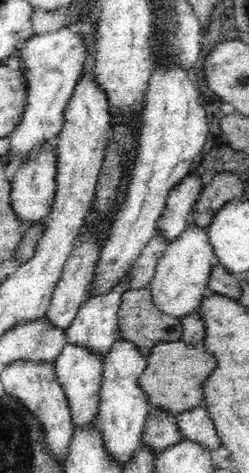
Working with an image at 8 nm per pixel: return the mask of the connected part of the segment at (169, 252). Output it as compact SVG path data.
M190 222L182 232L170 241L155 268L155 275L150 281L149 289L153 303L166 314L181 317L183 324L182 341L192 345L200 344L205 339L205 320L199 308L204 300L204 290L208 288L213 266L219 264L210 244L208 226Z

